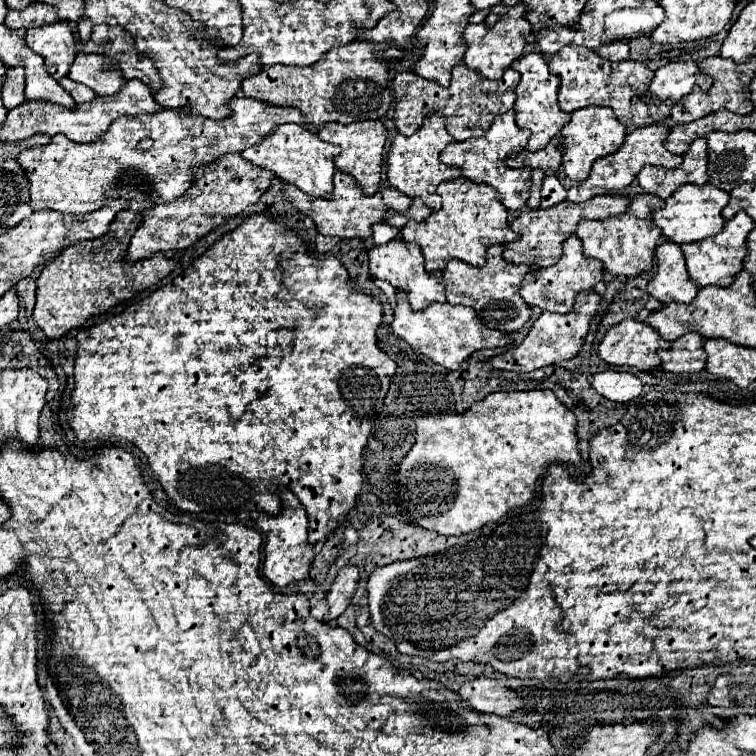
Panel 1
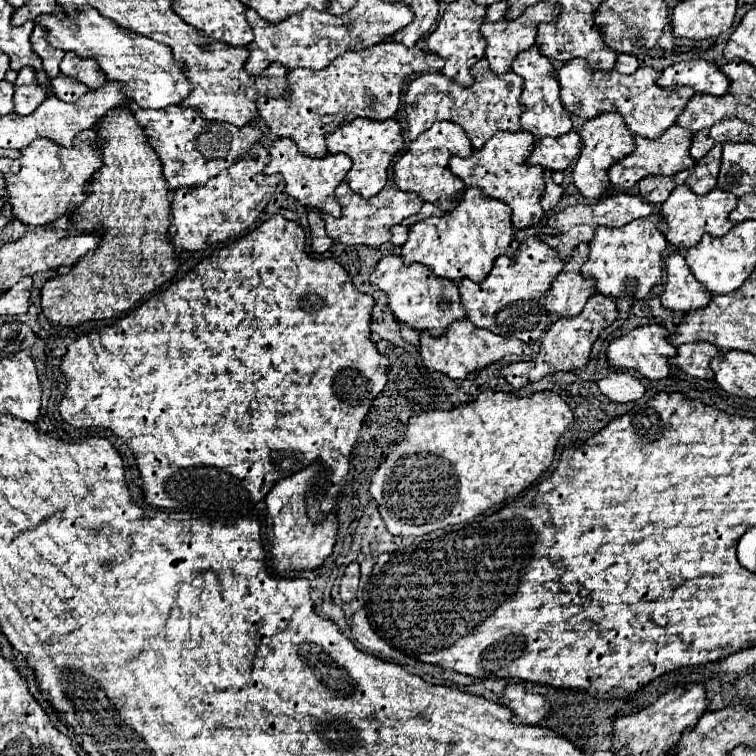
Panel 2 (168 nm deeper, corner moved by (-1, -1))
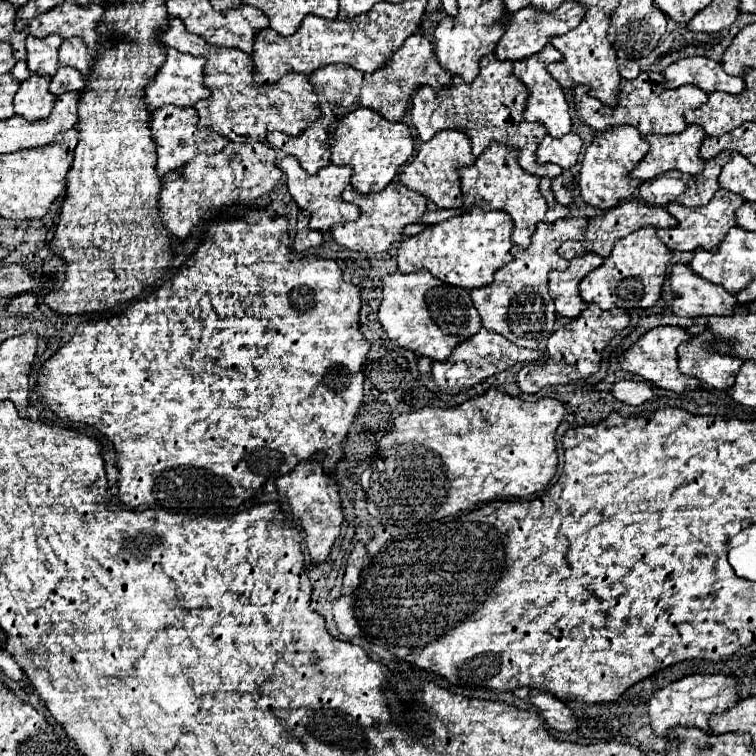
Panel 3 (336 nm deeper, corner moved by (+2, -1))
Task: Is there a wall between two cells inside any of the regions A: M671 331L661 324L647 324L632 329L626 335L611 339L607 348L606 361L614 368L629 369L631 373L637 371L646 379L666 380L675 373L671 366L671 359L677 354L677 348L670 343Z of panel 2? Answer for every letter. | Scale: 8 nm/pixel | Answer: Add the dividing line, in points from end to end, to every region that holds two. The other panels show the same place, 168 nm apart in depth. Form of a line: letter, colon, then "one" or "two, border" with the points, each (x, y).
A: one

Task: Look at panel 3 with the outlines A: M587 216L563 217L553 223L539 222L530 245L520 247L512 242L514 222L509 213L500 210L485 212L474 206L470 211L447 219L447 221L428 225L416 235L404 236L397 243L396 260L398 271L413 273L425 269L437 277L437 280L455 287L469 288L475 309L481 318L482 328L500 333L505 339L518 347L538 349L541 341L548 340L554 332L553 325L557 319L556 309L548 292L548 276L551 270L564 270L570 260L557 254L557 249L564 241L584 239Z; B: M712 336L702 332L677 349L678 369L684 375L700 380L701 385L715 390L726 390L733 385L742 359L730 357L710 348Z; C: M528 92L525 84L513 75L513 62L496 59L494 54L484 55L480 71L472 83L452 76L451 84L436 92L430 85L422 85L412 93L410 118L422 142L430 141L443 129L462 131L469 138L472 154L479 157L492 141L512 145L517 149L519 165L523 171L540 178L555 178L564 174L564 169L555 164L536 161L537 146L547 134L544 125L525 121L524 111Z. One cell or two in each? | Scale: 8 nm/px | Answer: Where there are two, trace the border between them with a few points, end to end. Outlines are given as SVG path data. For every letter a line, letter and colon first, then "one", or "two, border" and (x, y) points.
A: two, border (514, 244), (510, 249), (513, 258), (494, 273), (492, 281), (471, 290)
B: one
C: one

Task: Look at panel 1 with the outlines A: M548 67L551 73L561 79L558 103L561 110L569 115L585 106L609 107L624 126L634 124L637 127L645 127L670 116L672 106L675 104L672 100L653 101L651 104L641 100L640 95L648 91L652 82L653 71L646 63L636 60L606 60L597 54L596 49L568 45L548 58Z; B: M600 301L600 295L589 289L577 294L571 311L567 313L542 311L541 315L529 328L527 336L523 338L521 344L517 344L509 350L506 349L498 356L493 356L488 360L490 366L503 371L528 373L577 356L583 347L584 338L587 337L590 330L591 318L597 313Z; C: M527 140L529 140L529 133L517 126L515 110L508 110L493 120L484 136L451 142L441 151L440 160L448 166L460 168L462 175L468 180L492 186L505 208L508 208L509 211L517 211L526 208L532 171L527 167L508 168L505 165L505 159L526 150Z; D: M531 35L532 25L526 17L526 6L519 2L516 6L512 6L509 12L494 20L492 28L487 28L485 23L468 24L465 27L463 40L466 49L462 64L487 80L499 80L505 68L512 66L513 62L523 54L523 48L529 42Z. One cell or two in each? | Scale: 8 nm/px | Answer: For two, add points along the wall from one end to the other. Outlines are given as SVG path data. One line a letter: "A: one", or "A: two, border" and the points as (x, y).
A: one
B: one
C: one
D: one

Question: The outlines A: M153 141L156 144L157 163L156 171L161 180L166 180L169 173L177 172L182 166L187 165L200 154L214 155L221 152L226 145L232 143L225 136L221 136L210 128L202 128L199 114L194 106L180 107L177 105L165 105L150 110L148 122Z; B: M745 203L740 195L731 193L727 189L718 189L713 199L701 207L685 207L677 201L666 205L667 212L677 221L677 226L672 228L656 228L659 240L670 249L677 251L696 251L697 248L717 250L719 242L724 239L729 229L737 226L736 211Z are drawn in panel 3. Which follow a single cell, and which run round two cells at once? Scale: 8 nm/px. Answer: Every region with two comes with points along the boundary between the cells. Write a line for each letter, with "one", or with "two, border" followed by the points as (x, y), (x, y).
A: one
B: one

